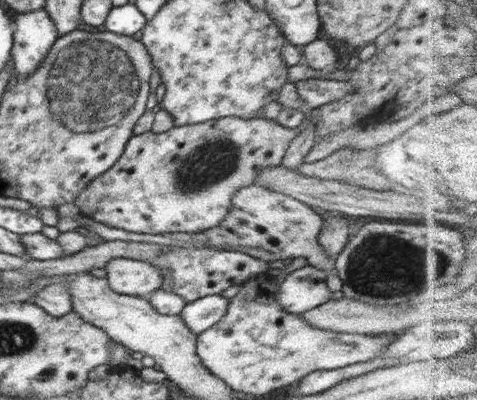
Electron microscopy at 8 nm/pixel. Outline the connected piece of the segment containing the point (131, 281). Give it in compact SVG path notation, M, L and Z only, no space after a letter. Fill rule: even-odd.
M117 258L105 266L109 288L120 295L149 297L162 287L162 273L149 261Z

